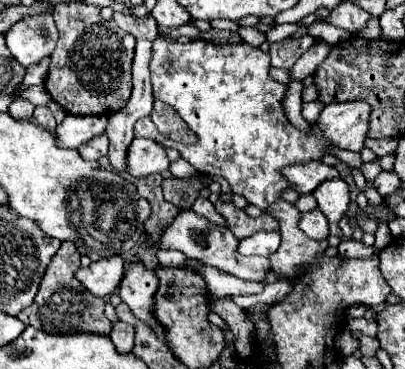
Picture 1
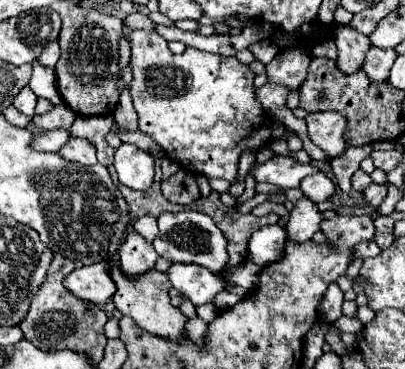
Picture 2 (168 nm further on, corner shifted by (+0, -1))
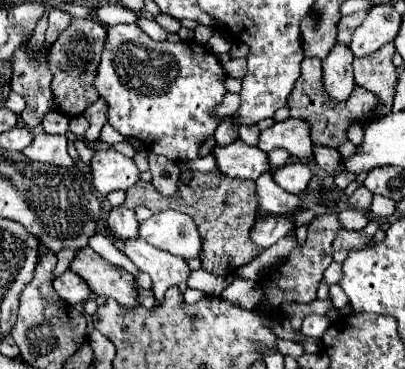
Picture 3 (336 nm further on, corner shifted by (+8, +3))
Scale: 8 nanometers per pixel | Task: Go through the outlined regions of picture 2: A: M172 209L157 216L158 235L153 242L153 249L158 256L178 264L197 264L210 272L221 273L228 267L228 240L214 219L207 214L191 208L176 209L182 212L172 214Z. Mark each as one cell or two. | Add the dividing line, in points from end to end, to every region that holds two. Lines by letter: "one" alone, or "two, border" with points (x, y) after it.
A: one

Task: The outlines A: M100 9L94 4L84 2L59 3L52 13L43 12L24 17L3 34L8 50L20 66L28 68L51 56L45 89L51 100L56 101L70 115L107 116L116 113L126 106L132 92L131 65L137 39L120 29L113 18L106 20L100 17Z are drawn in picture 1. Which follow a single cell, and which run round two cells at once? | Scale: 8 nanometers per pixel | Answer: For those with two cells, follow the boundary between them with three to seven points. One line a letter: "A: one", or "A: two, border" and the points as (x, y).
A: two, border (52, 13), (58, 37), (55, 47), (50, 53), (51, 55)

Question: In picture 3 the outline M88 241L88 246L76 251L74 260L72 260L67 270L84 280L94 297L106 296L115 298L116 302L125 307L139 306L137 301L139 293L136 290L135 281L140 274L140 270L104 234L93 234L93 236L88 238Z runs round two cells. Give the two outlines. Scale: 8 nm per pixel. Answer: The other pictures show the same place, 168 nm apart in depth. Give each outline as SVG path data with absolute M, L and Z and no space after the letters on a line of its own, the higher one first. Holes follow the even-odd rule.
M93 234L93 236L88 238L88 241L88 246L90 246L96 254L99 254L100 257L104 258L112 265L124 268L136 278L139 276L140 270L138 270L135 264L129 260L128 256L126 256L126 254L122 254L122 252L112 244L112 241L104 236L104 234Z
M90 246L76 251L67 270L86 282L94 297L115 298L125 307L139 306L136 277L120 266L112 265L96 254Z

